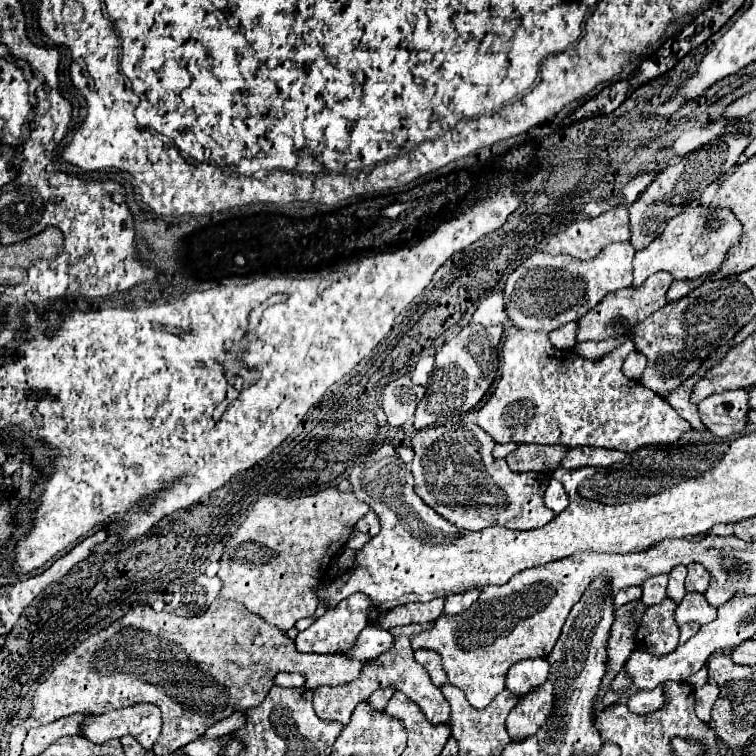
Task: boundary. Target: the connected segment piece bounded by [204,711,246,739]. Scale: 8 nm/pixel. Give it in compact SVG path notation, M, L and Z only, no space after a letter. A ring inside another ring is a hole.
M237 711L230 717L227 717L219 722L217 722L212 727L208 728L204 734L206 738L215 739L220 738L230 732L233 732L246 723L246 717L243 713Z

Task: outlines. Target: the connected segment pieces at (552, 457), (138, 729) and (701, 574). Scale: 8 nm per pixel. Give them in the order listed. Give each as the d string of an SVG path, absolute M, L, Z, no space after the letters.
M519 444L515 452L511 452L505 460L511 470L515 472L553 472L561 458L569 452L569 448L561 446L537 446L537 444Z
M133 704L115 712L91 716L83 726L83 736L93 742L105 742L131 734L147 750L161 734L161 710L153 704Z
M687 564L687 580L685 588L687 592L705 592L709 586L709 572L701 564Z

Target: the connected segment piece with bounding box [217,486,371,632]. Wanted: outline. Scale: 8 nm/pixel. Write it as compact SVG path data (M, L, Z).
M331 486L325 488L325 490L321 490L321 492L317 492L317 494L301 496L301 498L263 496L263 498L253 506L251 514L249 514L247 520L241 524L241 528L239 528L239 530L229 538L229 542L225 544L225 552L223 552L223 556L221 556L221 568L219 568L219 572L217 572L217 576L219 576L221 582L223 582L223 588L221 588L219 596L225 598L225 600L237 600L237 602L245 604L245 608L249 608L249 612L253 612L253 614L257 614L257 616L259 616L259 612L261 612L261 618L263 618L265 622L269 622L269 624L281 628L283 632L291 630L293 624L295 624L299 618L307 618L307 616L313 616L313 614L315 614L315 608L317 608L317 594L315 594L315 590L319 588L319 584L321 584L321 580L323 580L323 576L325 576L329 564L333 562L333 558L345 548L345 542L347 542L347 538L349 538L353 526L355 526L355 524L359 522L359 518L363 518L369 510L371 510L369 504L359 502L351 490L339 492L337 488L331 488Z

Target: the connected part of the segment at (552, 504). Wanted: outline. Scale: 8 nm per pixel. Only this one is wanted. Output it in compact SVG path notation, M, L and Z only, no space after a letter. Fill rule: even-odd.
M551 478L549 482L549 488L545 492L545 506L551 508L555 514L561 514L565 508L567 508L567 494L563 490L563 486L559 484L559 480Z

